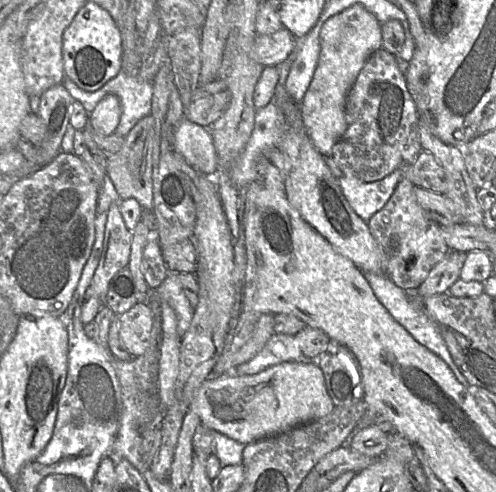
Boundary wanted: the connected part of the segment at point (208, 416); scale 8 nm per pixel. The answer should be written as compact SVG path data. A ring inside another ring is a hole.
M284 362L252 375L222 375L205 379L193 393L188 410L200 418L201 424L243 445L278 435L299 425L330 414L334 404L327 392L324 375L317 364Z

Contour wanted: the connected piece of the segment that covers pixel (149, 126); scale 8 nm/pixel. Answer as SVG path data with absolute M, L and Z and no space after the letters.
M149 114L137 122L124 139L121 149L107 159L107 175L122 200L134 198L143 209L153 210L153 168L159 153L155 119Z

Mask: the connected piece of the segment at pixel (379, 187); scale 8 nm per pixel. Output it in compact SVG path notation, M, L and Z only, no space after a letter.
M400 168L375 182L363 182L346 176L337 180L352 210L367 223L387 204L403 175L404 170Z

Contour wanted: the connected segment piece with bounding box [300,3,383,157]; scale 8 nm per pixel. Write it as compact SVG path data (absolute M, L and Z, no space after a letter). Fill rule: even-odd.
M356 3L330 17L320 32L320 55L310 86L300 103L306 132L323 157L331 157L333 146L347 129L347 95L367 59L383 48L382 24L362 4Z

